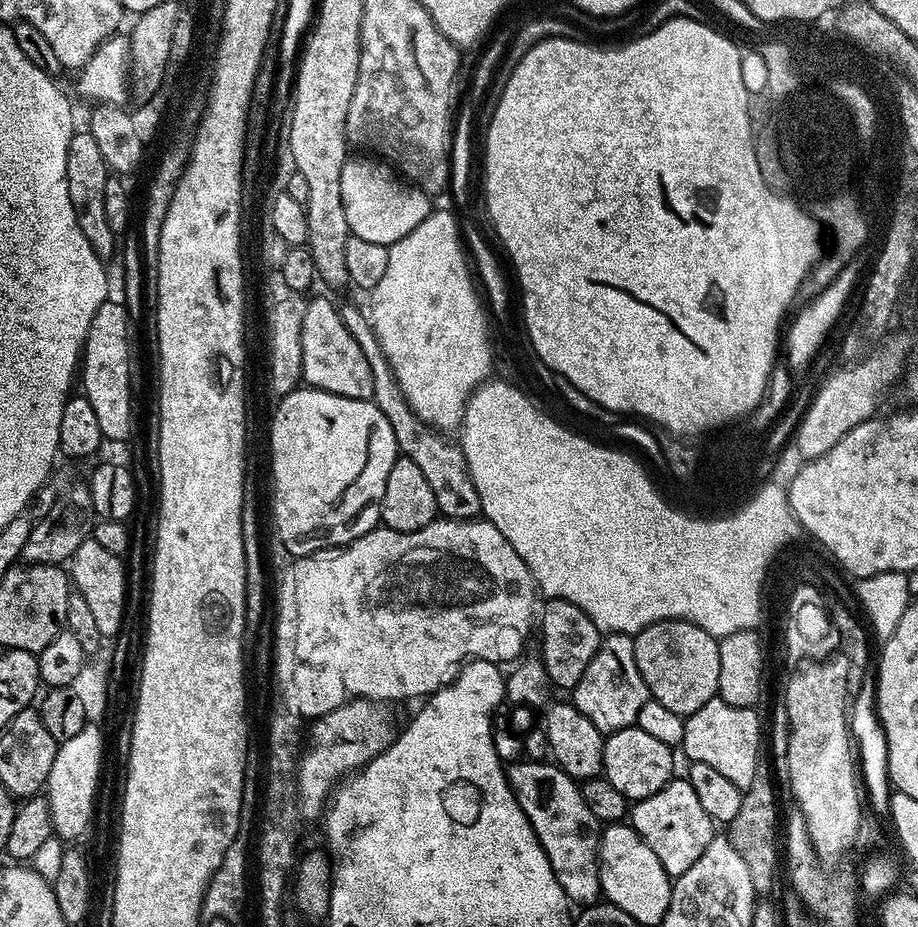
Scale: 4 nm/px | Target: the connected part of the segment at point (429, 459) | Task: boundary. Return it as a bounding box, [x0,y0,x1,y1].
[339,303,481,520]

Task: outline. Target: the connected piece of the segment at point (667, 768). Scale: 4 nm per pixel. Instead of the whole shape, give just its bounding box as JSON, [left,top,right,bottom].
[602,727,676,802]

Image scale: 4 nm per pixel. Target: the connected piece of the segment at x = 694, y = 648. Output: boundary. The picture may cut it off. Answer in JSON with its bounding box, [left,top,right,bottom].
[634,620,720,718]

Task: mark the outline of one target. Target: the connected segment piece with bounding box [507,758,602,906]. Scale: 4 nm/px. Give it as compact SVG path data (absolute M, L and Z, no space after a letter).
M531 758L521 759L507 769L508 784L518 798L518 806L530 818L530 826L534 826L534 834L538 834L538 842L542 850L546 850L546 858L550 858L550 870L554 870L554 878L558 878L558 886L568 896L573 905L587 906L601 899L600 890L600 821L590 814L586 802L582 802L580 784L566 775L555 763Z

